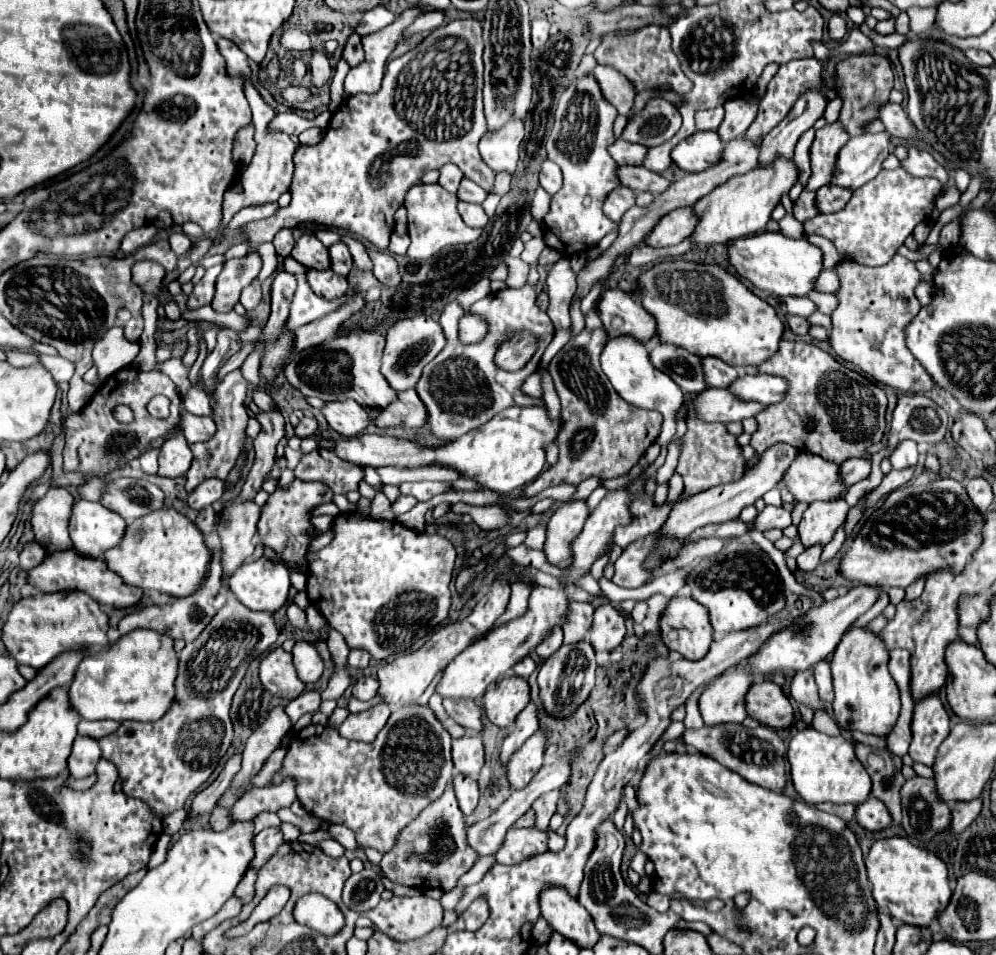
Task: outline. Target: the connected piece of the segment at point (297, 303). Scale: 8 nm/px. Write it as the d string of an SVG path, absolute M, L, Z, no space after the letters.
M291 256L283 258L283 268L297 274L297 292L295 292L293 302L291 302L289 320L285 324L289 332L293 332L299 326L305 326L317 318L327 316L329 312L339 310L345 302L349 302L353 298L351 292L343 294L337 300L325 300L325 298L319 298L317 294L313 294L313 290L309 290L309 284L305 282L305 268L297 260L293 260Z

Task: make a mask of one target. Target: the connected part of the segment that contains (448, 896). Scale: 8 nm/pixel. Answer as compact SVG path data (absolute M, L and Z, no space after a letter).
M455 888L455 890L451 890L451 892L445 892L443 896L441 896L441 906L445 908L445 910L453 910L457 904L457 898L461 898L461 888Z

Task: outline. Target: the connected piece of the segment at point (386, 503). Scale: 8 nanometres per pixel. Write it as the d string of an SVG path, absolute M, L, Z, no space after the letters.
M377 492L374 499L371 502L370 506L370 514L371 515L378 515L382 513L384 510L390 508L391 502L382 492Z

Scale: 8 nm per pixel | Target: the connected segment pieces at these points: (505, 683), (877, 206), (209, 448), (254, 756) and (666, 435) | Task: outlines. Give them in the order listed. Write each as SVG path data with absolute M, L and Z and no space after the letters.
M507 676L489 688L483 696L483 708L487 718L499 726L513 726L517 714L529 702L529 684L521 676Z
M883 170L873 182L857 188L847 206L833 214L817 214L805 222L805 234L819 234L829 238L837 250L859 264L879 266L887 264L897 248L905 244L913 228L931 218L935 200L943 184L935 178L909 178L905 170Z
M237 370L237 374L229 374L229 378L225 378L225 382L221 382L217 386L217 394L215 394L215 402L213 402L213 420L217 424L217 432L209 442L199 442L199 444L191 444L191 452L193 452L193 464L187 472L187 490L193 490L193 486L197 486L199 482L203 482L205 478L221 478L225 480L229 476L229 472L233 470L237 458L241 456L241 446L245 442L245 426L247 426L247 410L245 410L245 390L247 390L247 382L241 382L241 372Z
M277 706L275 710L269 712L269 718L247 740L243 750L243 764L241 764L241 770L235 774L231 788L243 790L251 786L251 778L263 768L271 752L279 748L281 738L289 732L289 728L291 728L291 722L283 706Z
M629 336L611 338L605 344L605 350L601 354L601 368L623 400L637 404L637 406L645 406L649 410L659 410L663 414L662 430L656 443L660 446L667 446L676 433L675 412L683 404L683 392L667 374L657 370L649 362L649 352L647 352L645 344L641 344Z

